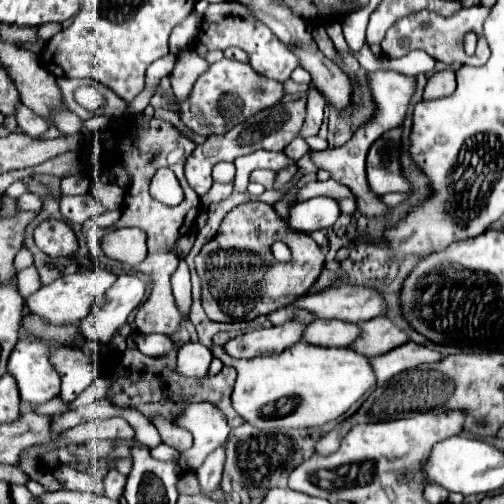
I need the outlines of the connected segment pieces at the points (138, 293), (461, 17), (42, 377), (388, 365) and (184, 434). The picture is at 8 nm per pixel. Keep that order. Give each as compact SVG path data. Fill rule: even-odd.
M121 274L109 288L101 304L93 304L89 316L79 322L85 338L107 344L111 336L125 324L127 316L145 300L147 288L141 276Z
M473 6L473 8L461 8L459 12L455 12L453 16L441 16L441 14L431 14L427 10L421 10L417 14L409 14L405 18L399 18L393 28L387 30L385 40L383 40L383 54L387 58L403 58L407 52L411 50L425 50L431 58L451 66L451 64L469 64L469 66L482 66L490 57L490 48L485 36L481 36L483 32L483 24L485 24L485 16L489 16L491 8L487 6ZM429 22L431 28L425 28L423 24ZM465 32L475 32L478 36L476 52L473 56L465 56L459 48L457 48L457 40L459 34Z
M19 340L11 352L11 358L9 358L9 374L15 376L23 402L41 404L41 402L47 402L59 394L61 378L55 372L55 368L49 364L49 354L47 354L47 348L43 348L43 344Z
M409 342L409 344L403 344L399 348L389 350L383 356L371 358L371 366L377 374L377 380L385 382L385 380L393 378L395 374L417 368L421 364L431 364L437 360L443 360L443 354L439 350L435 350L431 346L417 344L417 342Z
M157 418L155 420L155 428L159 430L163 442L167 446L179 450L179 452L183 452L183 450L187 450L187 448L193 446L191 432L185 430L185 428L181 428L181 426L177 426L177 424L169 424L165 418Z

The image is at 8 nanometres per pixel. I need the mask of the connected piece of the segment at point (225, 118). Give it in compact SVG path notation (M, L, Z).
M223 58L219 62L213 62L195 82L193 90L185 100L175 98L177 112L181 112L181 122L195 134L195 136L221 136L229 132L235 124L241 124L241 120L247 120L249 116L255 116L257 112L271 108L273 104L279 104L285 98L285 88L277 80L269 80L257 72L247 62L237 62Z

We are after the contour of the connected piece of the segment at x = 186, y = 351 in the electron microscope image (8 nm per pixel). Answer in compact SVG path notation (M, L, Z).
M187 342L179 348L177 364L181 368L181 374L185 376L205 376L209 370L209 364L213 360L213 354L207 346L201 342Z

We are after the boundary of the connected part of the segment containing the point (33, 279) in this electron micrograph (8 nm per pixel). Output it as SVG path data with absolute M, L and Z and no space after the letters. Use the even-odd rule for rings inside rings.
M35 266L23 270L23 272L17 276L17 282L19 282L19 292L21 292L21 296L23 296L23 304L25 304L25 300L29 300L29 296L31 296L33 292L37 292L37 288L41 286Z

